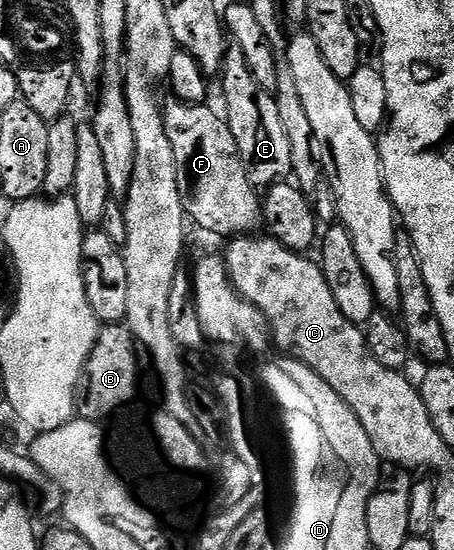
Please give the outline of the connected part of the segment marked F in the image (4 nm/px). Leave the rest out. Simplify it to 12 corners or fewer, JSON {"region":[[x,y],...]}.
{"region":[[165,101],[182,208],[224,240],[262,222],[227,117]]}

